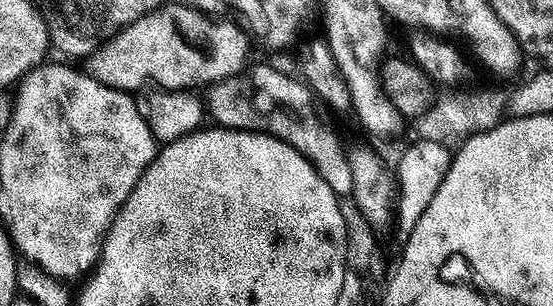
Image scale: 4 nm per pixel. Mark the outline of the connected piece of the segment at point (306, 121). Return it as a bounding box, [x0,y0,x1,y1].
[204,65,352,194]

